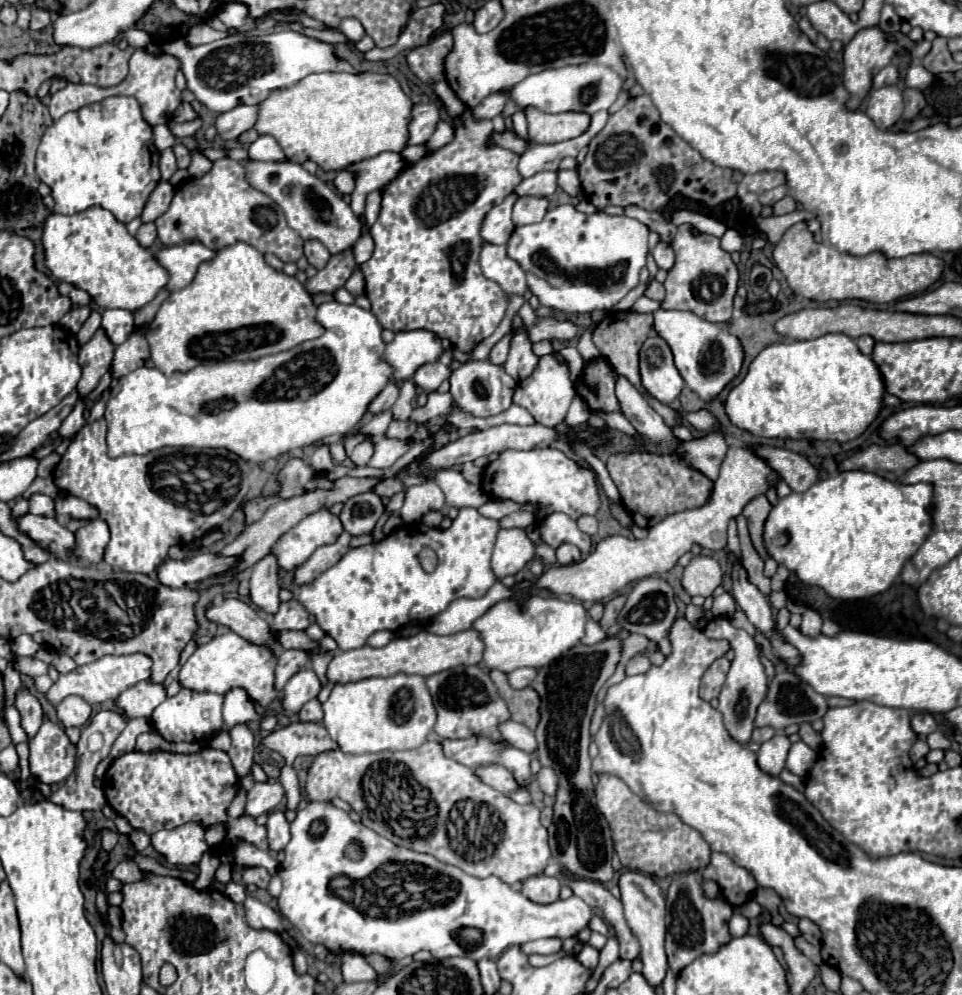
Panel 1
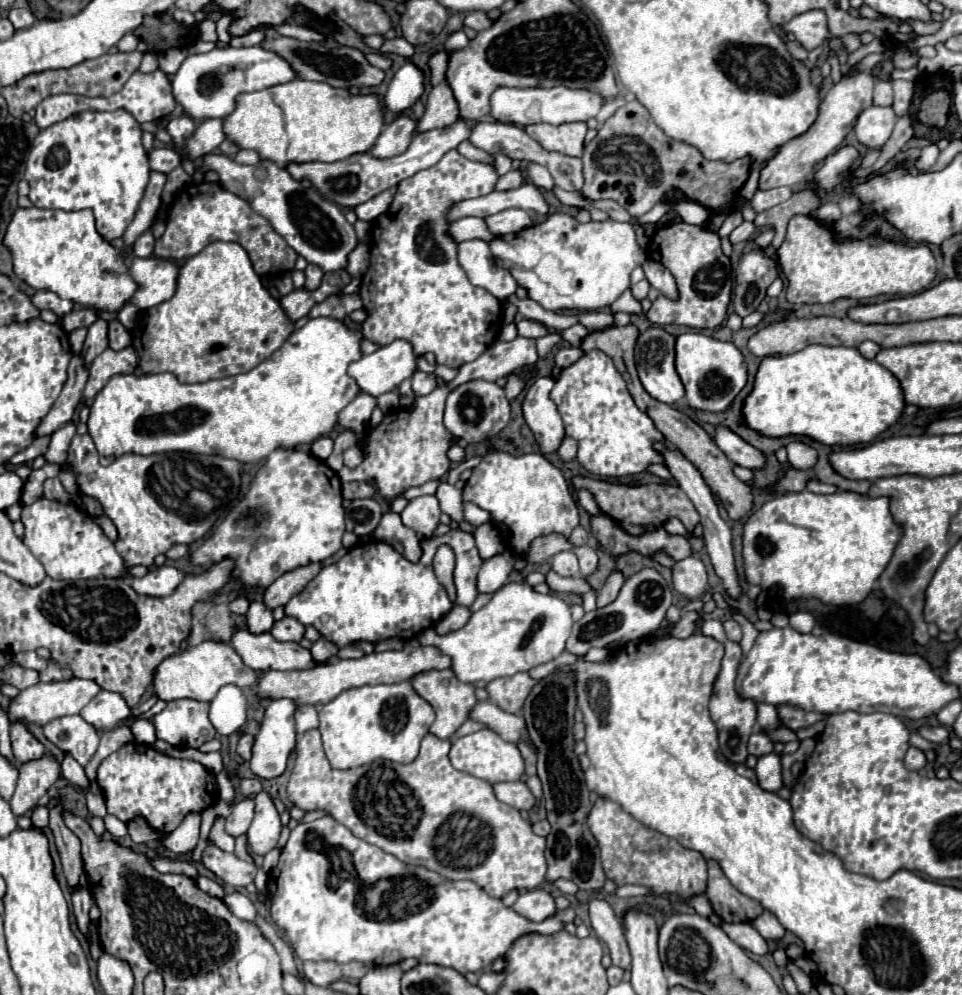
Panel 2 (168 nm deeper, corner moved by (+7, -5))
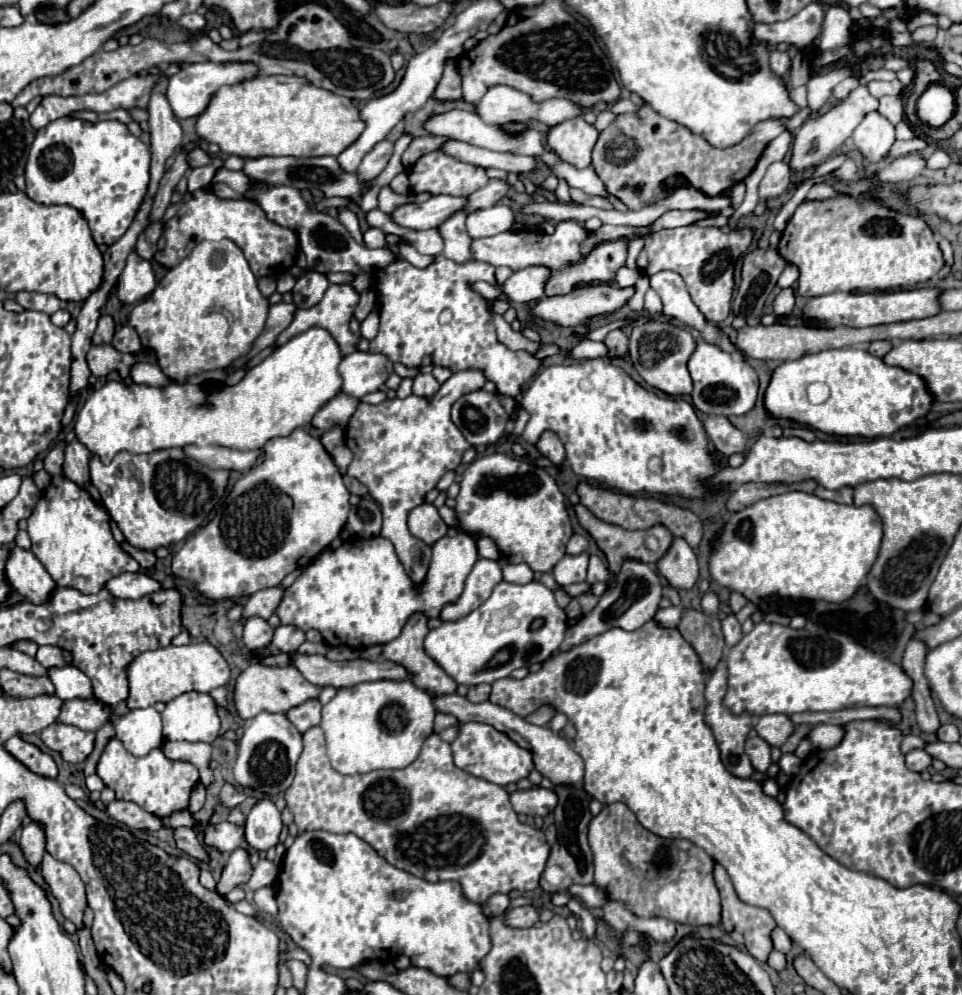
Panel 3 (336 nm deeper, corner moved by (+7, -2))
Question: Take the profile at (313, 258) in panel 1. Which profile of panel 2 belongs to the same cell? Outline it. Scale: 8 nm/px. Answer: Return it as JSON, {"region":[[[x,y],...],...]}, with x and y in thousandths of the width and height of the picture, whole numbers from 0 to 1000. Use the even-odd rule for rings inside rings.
{"region":[[[320,265],[316,275],[318,275],[318,285],[316,287],[318,289],[331,289],[331,285],[335,281],[335,271],[328,265]]]}

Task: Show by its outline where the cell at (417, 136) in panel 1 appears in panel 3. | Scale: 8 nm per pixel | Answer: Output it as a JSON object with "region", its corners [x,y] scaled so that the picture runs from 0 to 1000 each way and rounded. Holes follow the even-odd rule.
{"region":[[[399,140],[399,142],[395,142],[378,160],[376,160],[376,164],[372,166],[372,174],[370,174],[370,178],[372,178],[372,182],[374,184],[385,184],[389,178],[393,178],[397,172],[399,172],[399,168],[401,168],[401,164],[403,164],[403,160],[405,160],[405,156],[407,156],[407,150],[410,150],[410,144],[407,142],[403,142],[403,140]]]}

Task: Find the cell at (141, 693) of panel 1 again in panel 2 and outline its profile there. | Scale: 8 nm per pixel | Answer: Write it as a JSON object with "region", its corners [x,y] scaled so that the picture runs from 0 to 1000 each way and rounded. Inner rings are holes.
{"region":[[[106,693],[91,708],[91,712],[87,712],[83,716],[83,720],[91,728],[96,728],[100,734],[112,736],[112,734],[129,728],[129,724],[135,724],[137,722],[137,712],[131,708],[131,704],[129,704],[127,697]]]}

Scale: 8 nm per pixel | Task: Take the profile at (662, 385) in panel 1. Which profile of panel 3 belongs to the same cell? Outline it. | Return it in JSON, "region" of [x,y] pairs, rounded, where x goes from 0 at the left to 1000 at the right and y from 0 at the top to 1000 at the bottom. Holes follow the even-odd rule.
{"region":[[[674,323],[657,329],[653,355],[659,371],[676,389],[686,391],[694,397],[715,397],[719,395],[715,361],[721,355],[721,351],[723,351],[723,341],[717,333],[690,323]]]}

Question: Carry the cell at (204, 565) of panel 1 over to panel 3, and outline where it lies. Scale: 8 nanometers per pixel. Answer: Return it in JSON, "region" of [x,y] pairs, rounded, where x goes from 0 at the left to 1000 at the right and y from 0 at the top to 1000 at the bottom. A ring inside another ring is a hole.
{"region":[[[127,576],[123,580],[116,580],[110,586],[110,592],[119,598],[119,600],[127,600],[127,602],[143,602],[150,600],[152,596],[160,596],[166,592],[164,584],[154,580],[152,576]]]}

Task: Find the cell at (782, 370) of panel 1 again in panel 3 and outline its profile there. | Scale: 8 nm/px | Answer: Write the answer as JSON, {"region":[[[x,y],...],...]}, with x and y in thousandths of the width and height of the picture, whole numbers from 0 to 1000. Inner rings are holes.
{"region":[[[881,349],[861,351],[850,357],[813,365],[802,377],[794,405],[802,419],[825,421],[865,437],[894,437],[909,441],[923,439],[936,429],[944,429],[960,419],[971,407],[971,399],[965,393],[963,383],[952,375],[921,367],[915,359],[909,359],[898,351]],[[846,383],[854,383],[863,389],[863,399],[857,405],[850,405],[848,397],[838,397],[838,389]]]}

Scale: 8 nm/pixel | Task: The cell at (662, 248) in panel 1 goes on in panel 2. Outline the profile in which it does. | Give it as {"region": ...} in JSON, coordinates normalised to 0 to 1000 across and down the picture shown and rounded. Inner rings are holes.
{"region":[[[672,261],[667,265],[669,269],[669,275],[672,275],[672,281],[686,291],[686,295],[694,297],[694,299],[703,299],[705,297],[705,291],[703,291],[703,283],[701,283],[701,277],[696,275],[694,269],[690,269],[686,263],[682,261]]]}

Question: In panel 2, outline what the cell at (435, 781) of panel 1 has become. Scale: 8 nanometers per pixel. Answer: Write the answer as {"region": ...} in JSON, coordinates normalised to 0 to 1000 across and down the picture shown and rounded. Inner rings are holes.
{"region":[[[320,734],[308,748],[310,762],[299,786],[299,802],[312,814],[343,816],[343,820],[353,828],[360,828],[368,840],[414,860],[414,864],[422,868],[447,872],[468,884],[493,884],[514,903],[522,903],[530,894],[559,892],[568,882],[568,844],[553,836],[551,826],[547,826],[536,812],[516,804],[511,790],[505,784],[476,776],[466,764],[466,754],[468,744],[457,744],[449,738],[443,738],[432,764],[426,768],[391,764],[372,772],[345,774],[335,754],[333,736]]]}

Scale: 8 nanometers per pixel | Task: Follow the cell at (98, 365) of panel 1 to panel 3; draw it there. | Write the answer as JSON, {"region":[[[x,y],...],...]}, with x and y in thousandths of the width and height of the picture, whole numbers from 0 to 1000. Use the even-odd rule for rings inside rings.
{"region":[[[106,317],[104,323],[102,323],[102,331],[96,339],[96,345],[114,345],[116,343],[116,337],[119,337],[119,323],[114,317]]]}

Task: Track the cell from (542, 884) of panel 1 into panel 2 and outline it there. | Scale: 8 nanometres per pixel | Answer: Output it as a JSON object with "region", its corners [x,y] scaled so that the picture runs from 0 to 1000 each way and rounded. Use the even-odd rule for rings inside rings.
{"region":[[[555,892],[555,894],[541,896],[541,903],[536,905],[536,909],[532,913],[538,919],[547,921],[549,925],[563,927],[568,923],[568,894]]]}

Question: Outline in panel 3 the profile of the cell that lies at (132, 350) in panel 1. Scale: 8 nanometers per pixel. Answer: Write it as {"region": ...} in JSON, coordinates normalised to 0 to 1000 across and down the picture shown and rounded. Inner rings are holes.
{"region":[[[96,347],[89,363],[98,379],[108,379],[116,373],[123,373],[125,379],[131,381],[135,369],[141,365],[141,359],[135,355],[125,355],[116,347]]]}

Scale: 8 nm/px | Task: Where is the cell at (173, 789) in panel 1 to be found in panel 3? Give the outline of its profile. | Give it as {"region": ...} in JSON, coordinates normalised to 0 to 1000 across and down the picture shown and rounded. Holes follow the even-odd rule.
{"region":[[[116,743],[110,749],[102,765],[102,779],[106,781],[110,791],[121,795],[121,803],[137,805],[162,821],[193,813],[198,795],[206,787],[206,773],[200,767],[179,765],[168,757],[168,753],[158,753],[152,761],[139,761],[131,757],[129,749],[123,743]]]}

